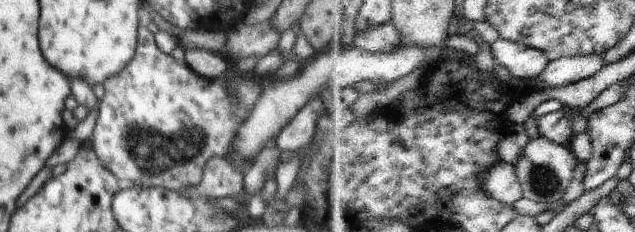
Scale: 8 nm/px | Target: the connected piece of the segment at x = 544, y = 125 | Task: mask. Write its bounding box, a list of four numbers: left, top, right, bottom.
[537,105,583,146]

